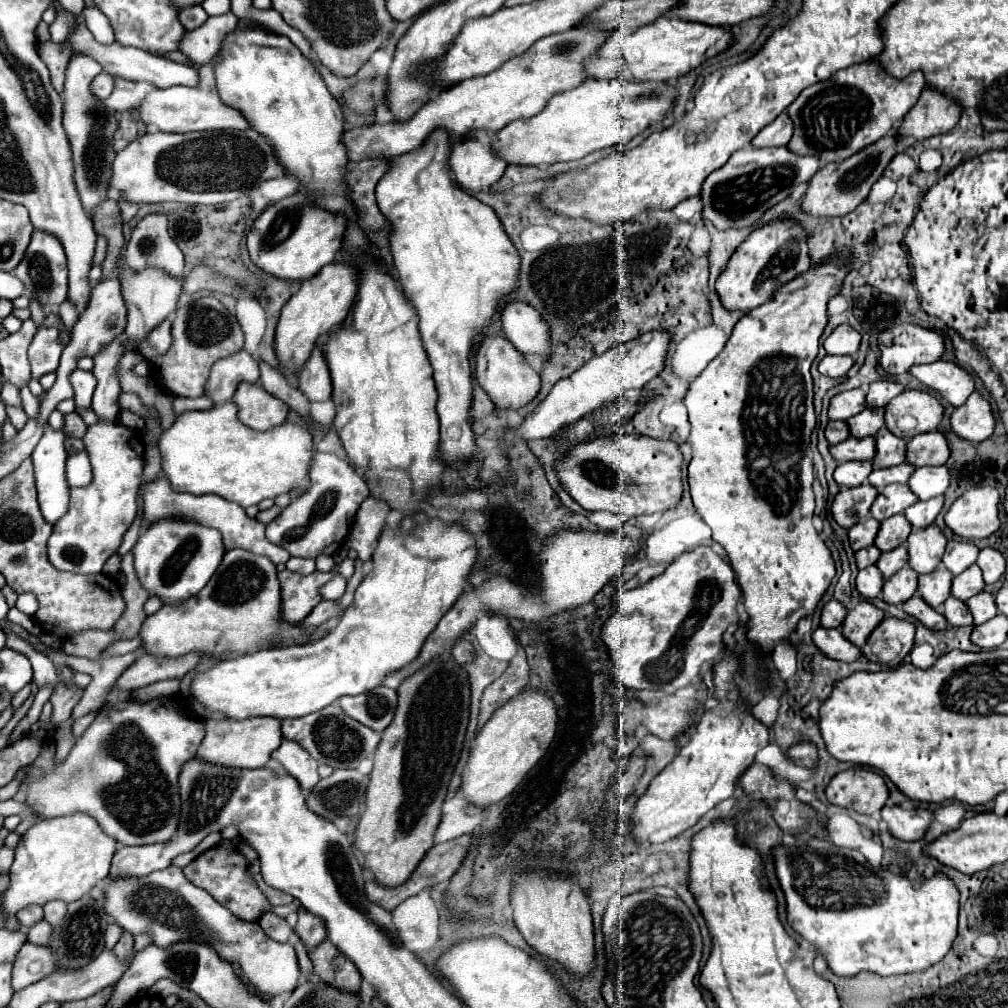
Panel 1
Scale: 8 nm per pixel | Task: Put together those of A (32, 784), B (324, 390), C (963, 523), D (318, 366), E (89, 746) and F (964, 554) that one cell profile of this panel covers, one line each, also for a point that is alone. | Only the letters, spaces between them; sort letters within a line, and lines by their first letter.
A E
B D
C
F

